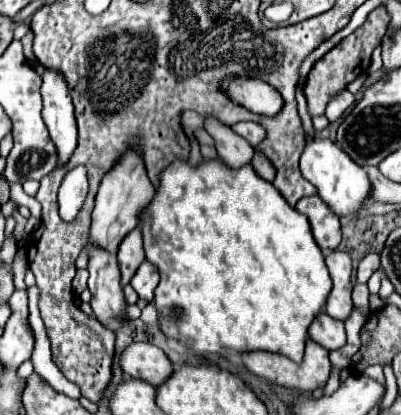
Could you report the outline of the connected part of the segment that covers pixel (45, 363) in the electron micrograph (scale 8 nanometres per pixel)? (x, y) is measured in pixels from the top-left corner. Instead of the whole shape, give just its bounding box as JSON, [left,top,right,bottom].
[27,286,81,398]

